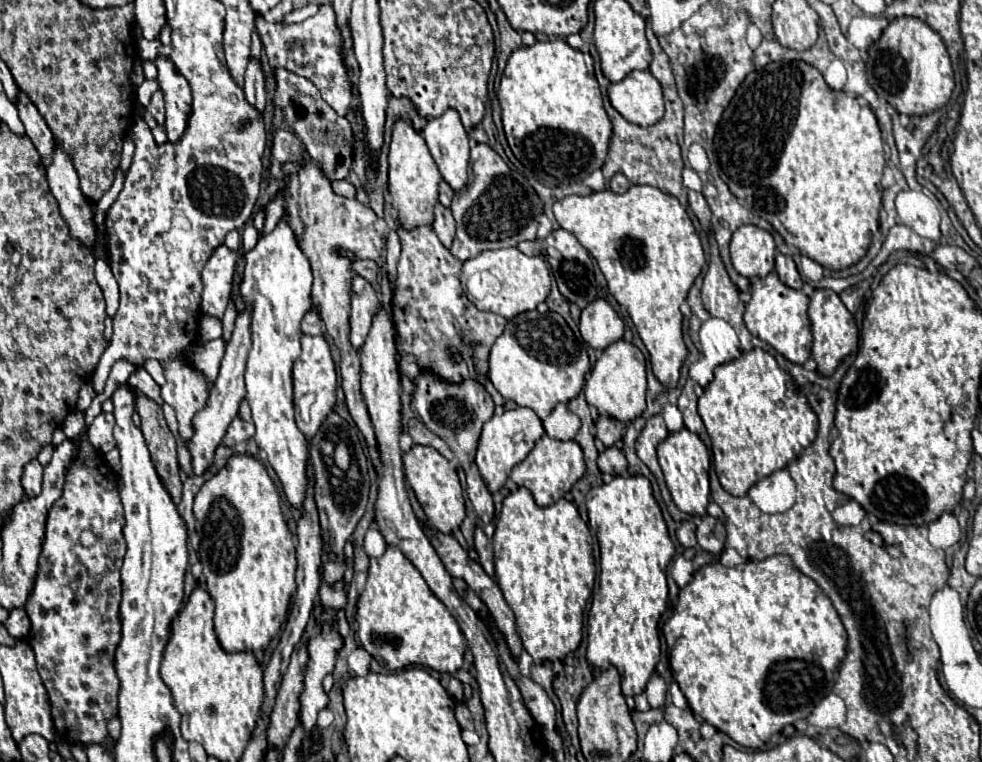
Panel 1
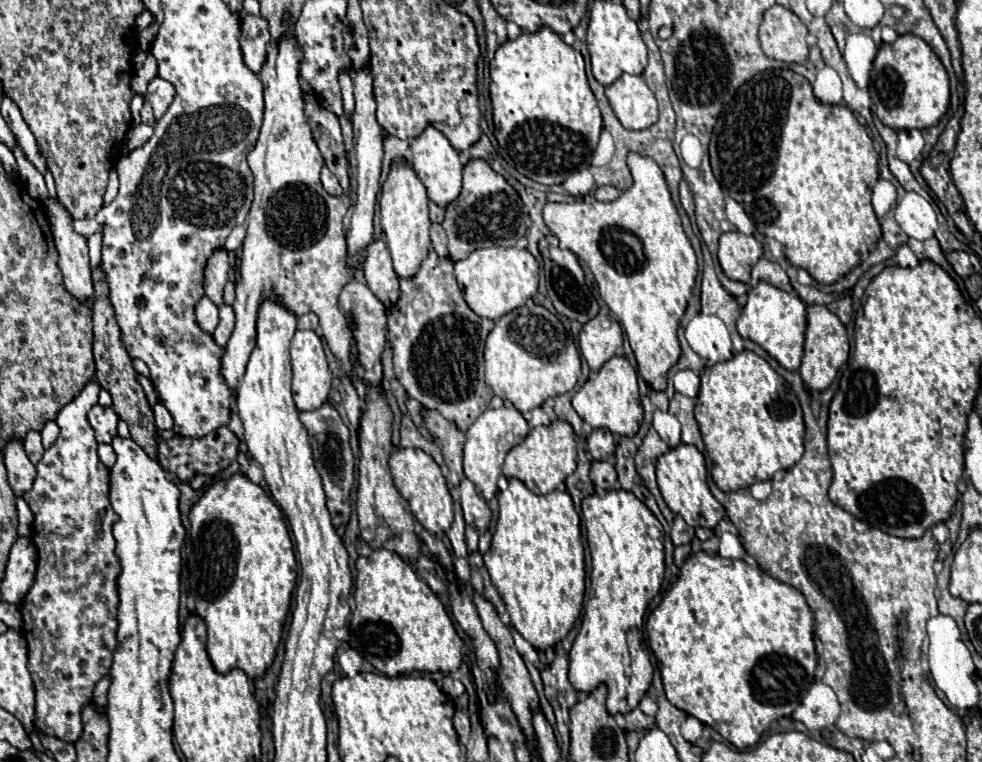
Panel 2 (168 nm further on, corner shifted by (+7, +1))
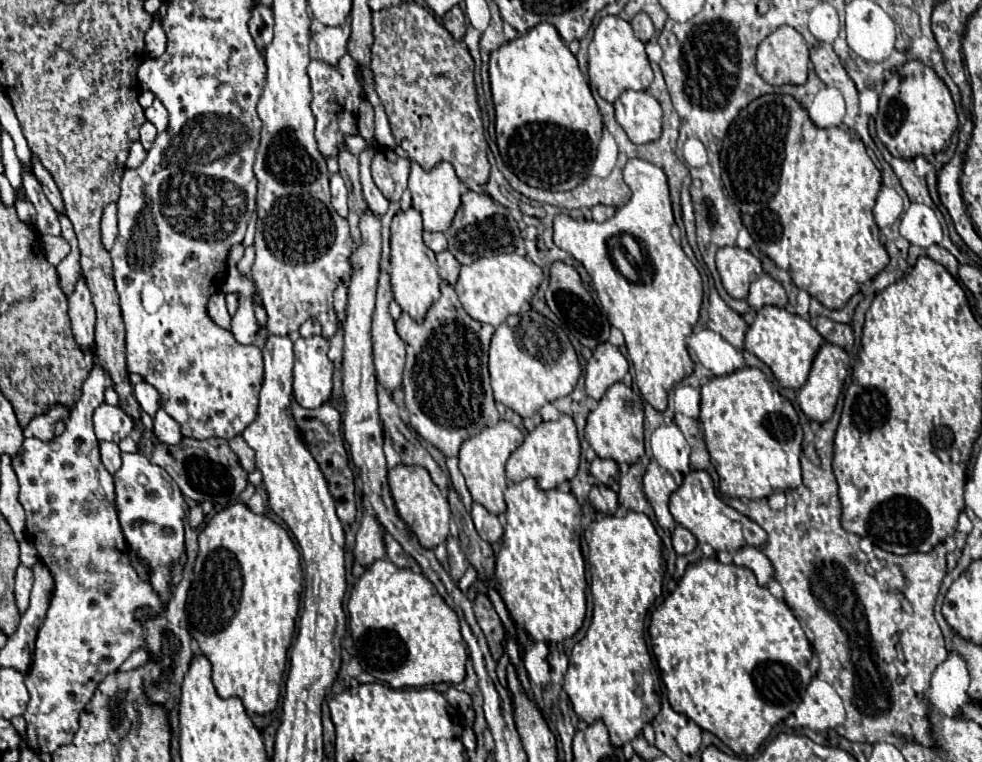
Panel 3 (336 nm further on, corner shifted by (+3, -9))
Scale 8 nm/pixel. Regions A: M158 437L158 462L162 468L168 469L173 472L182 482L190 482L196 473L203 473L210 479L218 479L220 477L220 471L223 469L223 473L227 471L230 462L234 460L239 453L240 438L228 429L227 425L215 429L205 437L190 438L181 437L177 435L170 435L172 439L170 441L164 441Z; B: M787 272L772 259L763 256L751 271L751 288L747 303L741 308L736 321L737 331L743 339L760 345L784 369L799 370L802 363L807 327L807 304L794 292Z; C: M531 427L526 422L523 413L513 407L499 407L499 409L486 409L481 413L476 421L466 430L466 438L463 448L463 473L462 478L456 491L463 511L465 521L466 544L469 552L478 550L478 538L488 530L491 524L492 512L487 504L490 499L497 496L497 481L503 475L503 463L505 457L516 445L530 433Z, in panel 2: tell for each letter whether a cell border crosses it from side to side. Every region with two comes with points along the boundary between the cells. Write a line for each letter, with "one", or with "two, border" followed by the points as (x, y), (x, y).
A: one
B: two, border (751, 286), (761, 279), (778, 288), (793, 292)
C: two, border (465, 478), (473, 484), (477, 492), (487, 501)

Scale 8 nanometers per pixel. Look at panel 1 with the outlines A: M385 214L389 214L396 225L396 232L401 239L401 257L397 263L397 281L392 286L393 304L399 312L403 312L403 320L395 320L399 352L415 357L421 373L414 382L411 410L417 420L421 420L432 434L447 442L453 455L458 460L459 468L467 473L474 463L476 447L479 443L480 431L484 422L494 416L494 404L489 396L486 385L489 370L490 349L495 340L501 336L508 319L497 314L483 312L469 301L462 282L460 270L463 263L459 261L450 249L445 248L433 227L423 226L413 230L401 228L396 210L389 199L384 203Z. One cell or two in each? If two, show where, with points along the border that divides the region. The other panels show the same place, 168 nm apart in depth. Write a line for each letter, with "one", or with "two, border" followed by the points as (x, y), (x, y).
A: two, border (421, 371), (427, 370), (439, 380), (446, 381), (449, 384), (474, 380), (484, 386)

